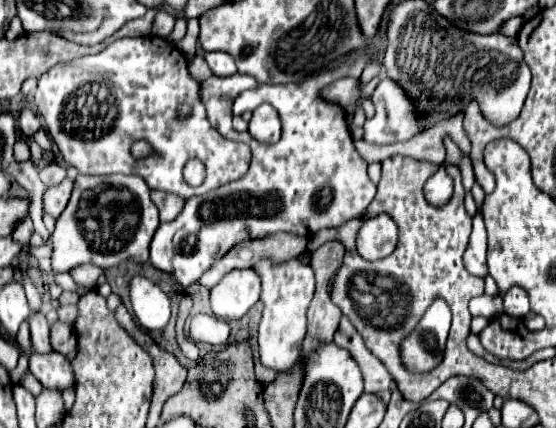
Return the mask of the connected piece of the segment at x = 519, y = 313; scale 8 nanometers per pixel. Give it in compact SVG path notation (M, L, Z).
M514 286L512 290L508 290L508 294L504 294L504 312L516 318L524 318L530 312L528 294L524 294L520 286Z

